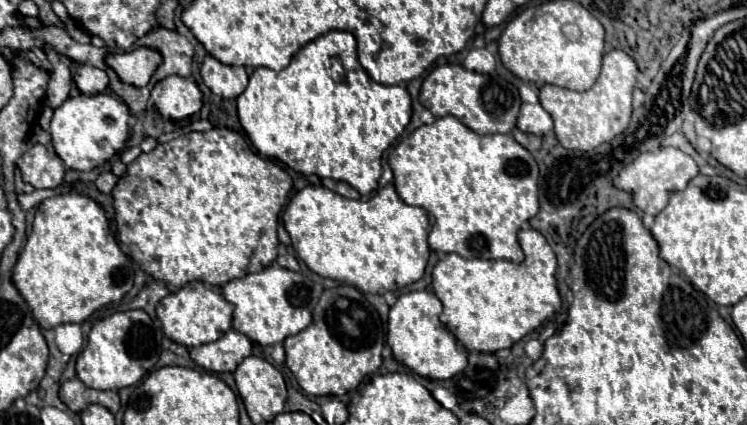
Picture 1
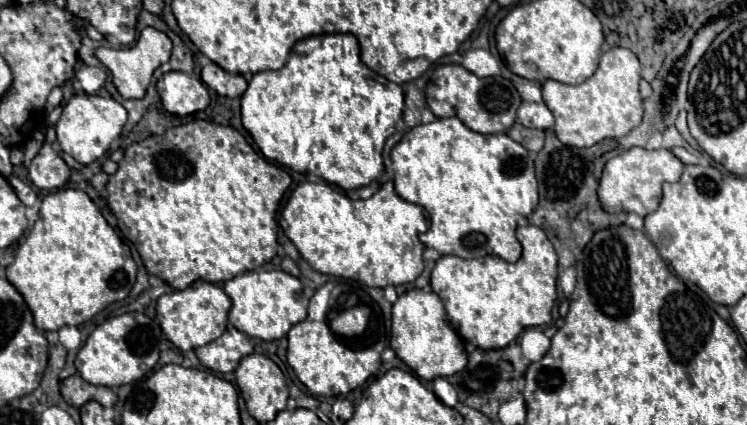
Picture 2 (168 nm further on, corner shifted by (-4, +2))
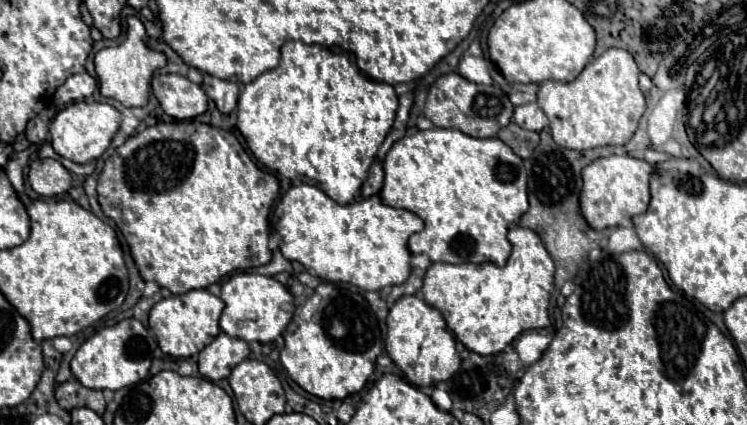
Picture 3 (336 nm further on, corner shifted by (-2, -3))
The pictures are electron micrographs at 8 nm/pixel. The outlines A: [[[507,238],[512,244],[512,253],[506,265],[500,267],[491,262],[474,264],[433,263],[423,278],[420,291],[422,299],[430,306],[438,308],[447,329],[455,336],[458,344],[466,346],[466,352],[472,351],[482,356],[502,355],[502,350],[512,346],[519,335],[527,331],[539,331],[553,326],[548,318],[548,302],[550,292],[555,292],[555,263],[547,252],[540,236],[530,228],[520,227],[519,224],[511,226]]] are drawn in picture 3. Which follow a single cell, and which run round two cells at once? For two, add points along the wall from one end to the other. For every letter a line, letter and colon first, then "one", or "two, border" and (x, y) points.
A: one

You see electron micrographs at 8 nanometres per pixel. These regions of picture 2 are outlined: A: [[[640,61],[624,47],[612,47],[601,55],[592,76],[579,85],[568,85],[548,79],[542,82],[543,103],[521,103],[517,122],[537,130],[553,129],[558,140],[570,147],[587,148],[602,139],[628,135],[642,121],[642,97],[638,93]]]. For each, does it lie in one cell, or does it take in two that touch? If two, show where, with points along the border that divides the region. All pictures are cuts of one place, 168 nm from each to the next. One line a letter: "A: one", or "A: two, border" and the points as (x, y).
A: two, border (543, 102), (553, 116), (554, 123), (552, 128)

